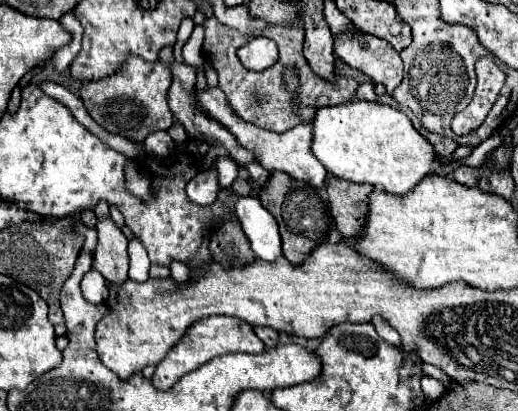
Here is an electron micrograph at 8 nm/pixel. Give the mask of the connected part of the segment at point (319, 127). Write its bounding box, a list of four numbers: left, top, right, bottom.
[311,101,441,195]

